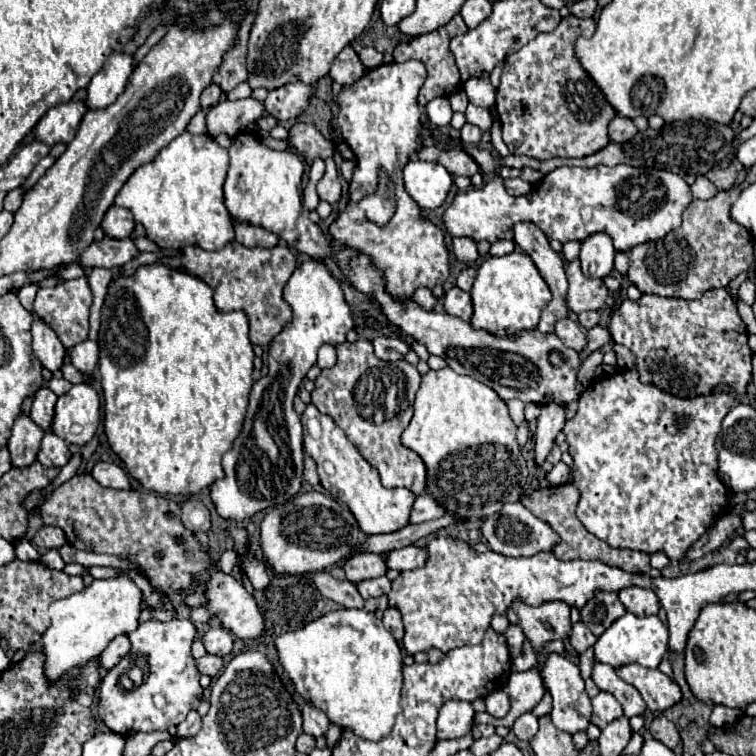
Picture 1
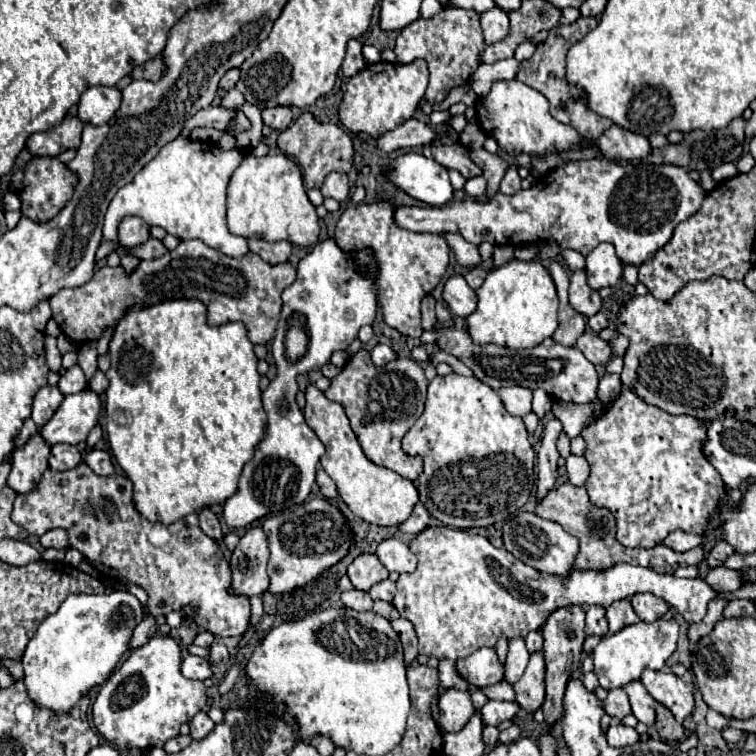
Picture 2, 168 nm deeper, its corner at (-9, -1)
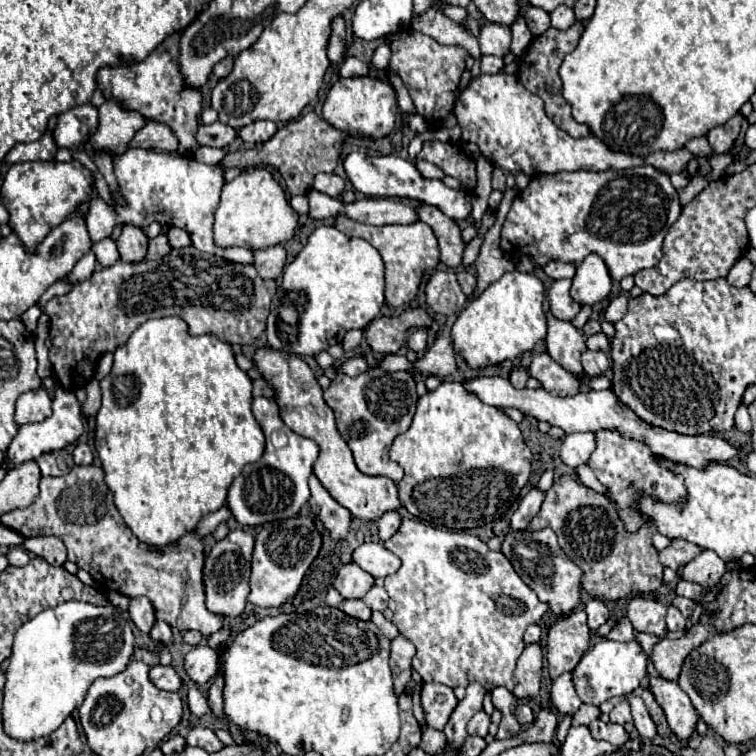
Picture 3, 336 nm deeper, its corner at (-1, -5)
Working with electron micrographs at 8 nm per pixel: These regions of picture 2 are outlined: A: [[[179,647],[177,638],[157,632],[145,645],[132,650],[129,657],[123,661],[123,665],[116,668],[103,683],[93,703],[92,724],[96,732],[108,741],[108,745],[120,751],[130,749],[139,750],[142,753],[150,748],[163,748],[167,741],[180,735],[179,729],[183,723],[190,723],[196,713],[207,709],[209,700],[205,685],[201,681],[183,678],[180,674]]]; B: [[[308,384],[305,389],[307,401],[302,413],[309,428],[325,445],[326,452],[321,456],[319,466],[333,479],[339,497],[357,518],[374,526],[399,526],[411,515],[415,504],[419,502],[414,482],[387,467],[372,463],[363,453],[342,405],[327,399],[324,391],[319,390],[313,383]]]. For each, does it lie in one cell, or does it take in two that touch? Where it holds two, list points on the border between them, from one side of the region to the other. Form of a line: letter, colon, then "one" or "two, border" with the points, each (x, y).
A: one
B: one

